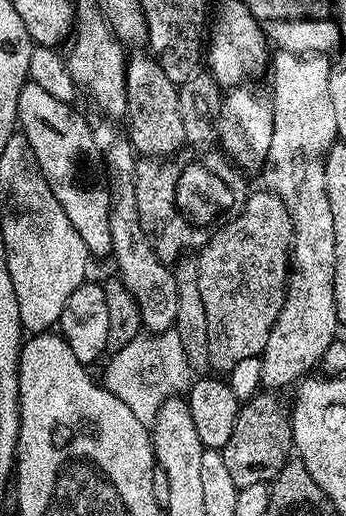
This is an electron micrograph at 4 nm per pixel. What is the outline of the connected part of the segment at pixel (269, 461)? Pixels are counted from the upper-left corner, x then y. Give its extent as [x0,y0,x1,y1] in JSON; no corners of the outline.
[222,392,293,490]

